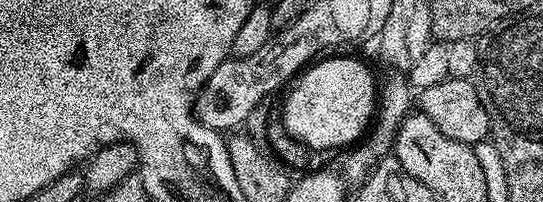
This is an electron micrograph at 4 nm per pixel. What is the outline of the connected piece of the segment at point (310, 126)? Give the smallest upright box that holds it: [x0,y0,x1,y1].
[281,56,377,149]

